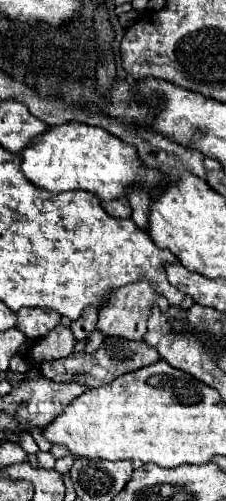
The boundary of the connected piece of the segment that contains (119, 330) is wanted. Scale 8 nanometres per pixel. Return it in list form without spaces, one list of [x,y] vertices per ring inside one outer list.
[[[139,279],[135,283],[129,283],[121,289],[115,289],[109,295],[109,305],[101,309],[97,329],[107,337],[123,337],[127,340],[142,340],[147,332],[147,320],[153,303],[157,303],[159,293],[151,287],[149,279]]]

